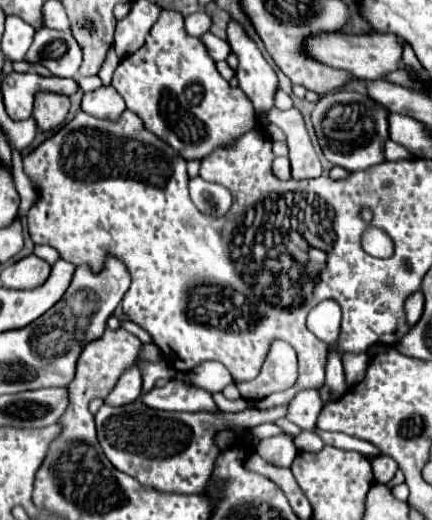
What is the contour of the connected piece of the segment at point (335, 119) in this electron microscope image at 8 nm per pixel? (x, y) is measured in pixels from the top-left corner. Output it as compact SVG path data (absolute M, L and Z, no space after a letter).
M337 91L321 97L311 113L319 145L329 163L339 165L347 171L369 169L371 165L383 163L383 145L389 139L389 111L373 101L367 93Z

